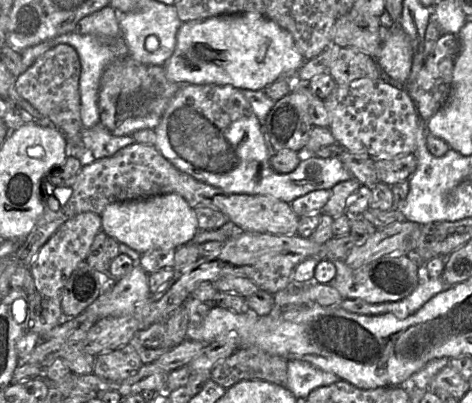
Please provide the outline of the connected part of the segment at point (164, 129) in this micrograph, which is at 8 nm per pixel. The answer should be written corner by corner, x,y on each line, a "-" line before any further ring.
183,84
167,104
156,132
155,146
178,170
198,181
221,188
230,193
268,195
291,203
297,197
318,189
330,190
335,184
353,178
338,157
319,157
305,154
298,166
289,173
273,170
266,144
263,123
260,122
242,89
232,85

